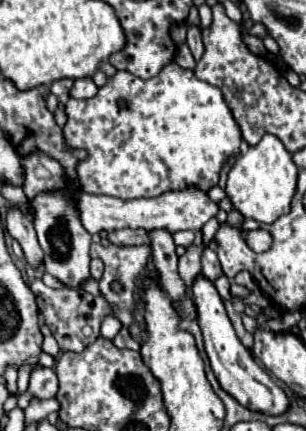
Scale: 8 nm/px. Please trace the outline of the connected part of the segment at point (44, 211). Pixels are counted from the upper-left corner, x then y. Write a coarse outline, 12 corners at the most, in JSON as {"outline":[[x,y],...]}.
{"outline":[[70,190],[32,200],[44,266],[66,288],[90,278],[90,234]]}

